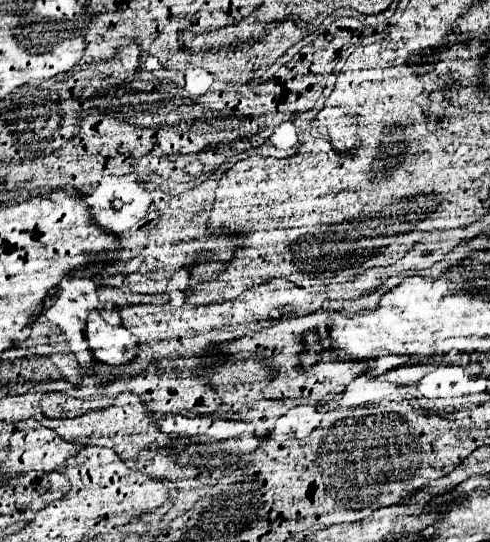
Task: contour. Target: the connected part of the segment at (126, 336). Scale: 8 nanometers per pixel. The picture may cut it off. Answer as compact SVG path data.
M91 310L87 316L87 342L89 350L99 362L121 366L137 356L139 338L125 326L111 326L101 318L99 310Z

